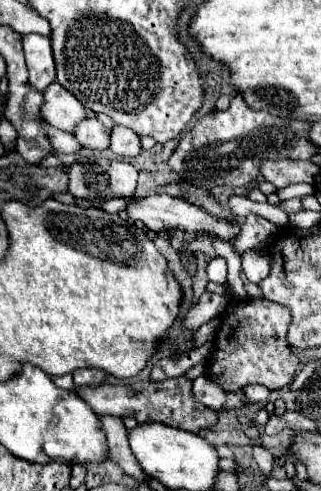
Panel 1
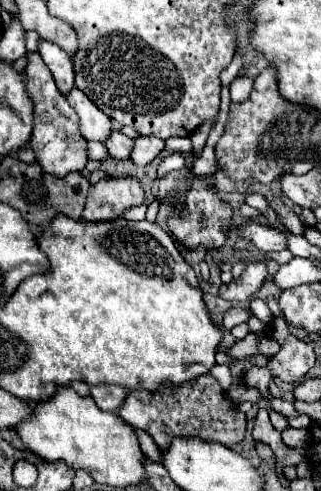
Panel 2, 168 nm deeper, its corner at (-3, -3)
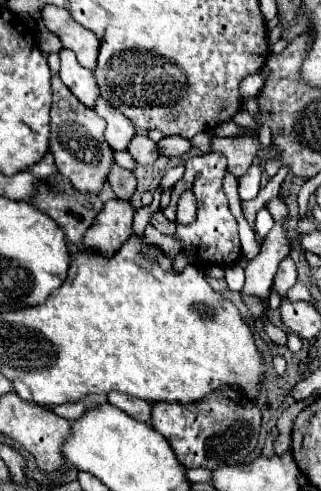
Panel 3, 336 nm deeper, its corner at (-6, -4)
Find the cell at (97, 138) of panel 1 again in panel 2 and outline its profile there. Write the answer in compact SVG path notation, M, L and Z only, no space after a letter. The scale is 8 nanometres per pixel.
M111 131L111 135L103 141L109 151L109 157L115 159L129 159L129 149L133 147L133 139L125 137L121 131Z

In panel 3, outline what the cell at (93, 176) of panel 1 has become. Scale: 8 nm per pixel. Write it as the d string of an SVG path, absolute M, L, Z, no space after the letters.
M108 200L102 212L96 216L94 226L84 236L84 250L112 258L120 246L132 234L132 216L134 208L126 200Z

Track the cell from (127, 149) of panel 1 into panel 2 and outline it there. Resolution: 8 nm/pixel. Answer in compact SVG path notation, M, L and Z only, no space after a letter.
M137 137L137 139L133 139L131 161L135 165L147 165L163 151L163 145L165 143L157 137Z

